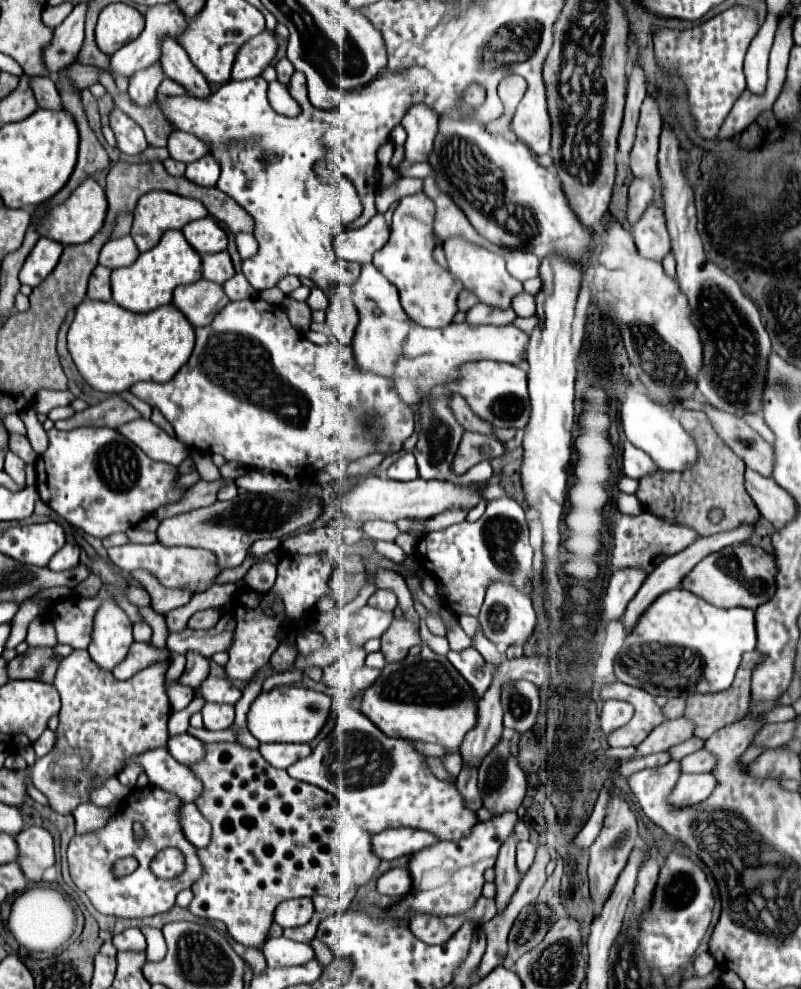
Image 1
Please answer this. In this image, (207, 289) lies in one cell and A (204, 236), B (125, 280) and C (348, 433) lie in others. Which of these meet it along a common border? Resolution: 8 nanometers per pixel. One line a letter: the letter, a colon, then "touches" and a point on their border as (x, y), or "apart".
A: apart
B: touches (183, 284)
C: touches (214, 316)

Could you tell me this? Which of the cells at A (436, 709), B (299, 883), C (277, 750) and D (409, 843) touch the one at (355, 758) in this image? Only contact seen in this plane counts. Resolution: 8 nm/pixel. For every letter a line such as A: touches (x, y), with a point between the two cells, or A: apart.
A: touches (379, 728)
B: touches (314, 786)
C: touches (300, 758)
D: touches (410, 828)

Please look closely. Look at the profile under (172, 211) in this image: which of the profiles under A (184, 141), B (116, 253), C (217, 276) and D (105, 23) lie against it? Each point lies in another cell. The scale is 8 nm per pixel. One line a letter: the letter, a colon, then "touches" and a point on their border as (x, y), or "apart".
A: apart
B: touches (134, 243)
C: apart
D: apart

